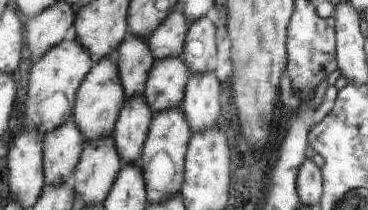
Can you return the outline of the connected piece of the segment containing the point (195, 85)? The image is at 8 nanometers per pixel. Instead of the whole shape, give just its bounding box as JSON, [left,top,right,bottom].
[182,72,222,133]

